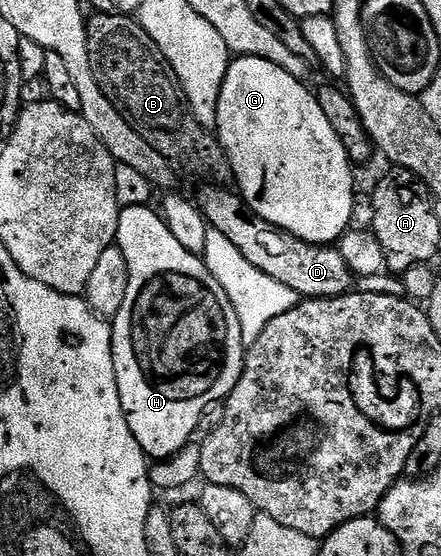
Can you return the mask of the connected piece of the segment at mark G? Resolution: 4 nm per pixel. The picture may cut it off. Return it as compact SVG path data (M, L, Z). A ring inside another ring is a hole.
M236 57L229 64L228 74L222 83L222 95L218 99L218 115L216 116L215 132L219 136L221 147L228 154L228 162L232 165L232 177L234 181L240 184L238 186L240 196L246 199L246 203L259 217L266 219L271 225L276 226L277 229L282 229L286 233L292 233L303 241L309 241L311 245L332 245L333 243L339 242L340 238L348 232L350 226L353 224L354 210L358 205L358 187L352 182L354 163L348 157L348 152L342 143L342 139L338 139L338 135L334 131L330 119L316 101L313 90L311 88L308 90L308 88L309 86L305 82L294 79L294 75L282 71L282 67L278 67L266 59Z

